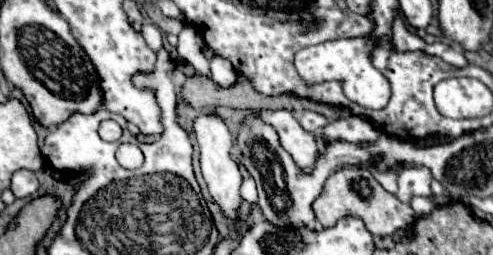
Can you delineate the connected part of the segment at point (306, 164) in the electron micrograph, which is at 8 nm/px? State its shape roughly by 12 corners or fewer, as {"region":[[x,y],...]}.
{"region":[[262,110],[282,148],[304,172],[318,156],[314,136],[292,110]]}

